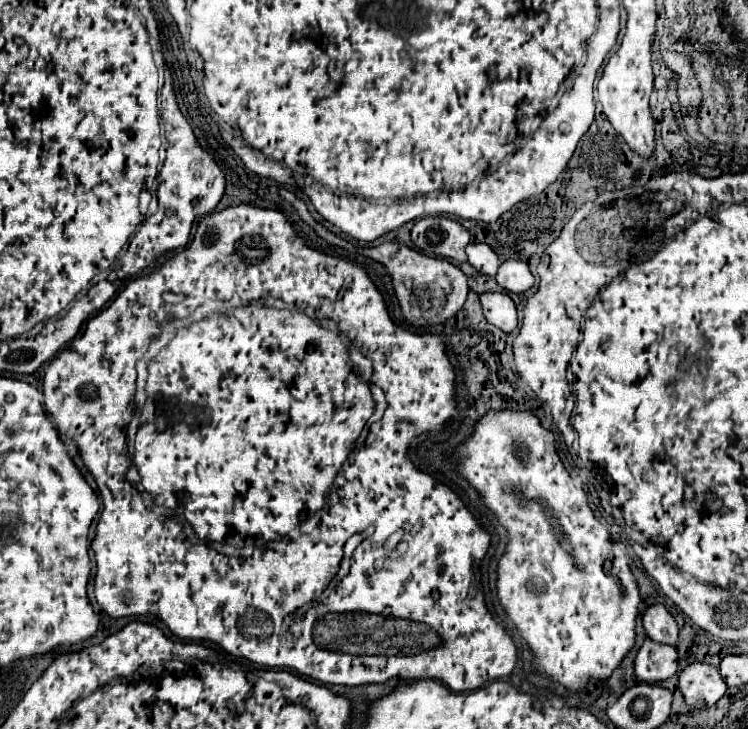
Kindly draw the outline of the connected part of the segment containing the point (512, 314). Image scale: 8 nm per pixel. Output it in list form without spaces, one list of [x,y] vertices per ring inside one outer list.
[[[481,293],[483,313],[487,321],[499,327],[505,333],[511,333],[517,327],[517,311],[515,303],[507,293]]]

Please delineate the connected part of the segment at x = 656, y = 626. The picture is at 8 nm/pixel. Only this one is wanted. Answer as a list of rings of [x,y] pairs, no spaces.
[[[649,605],[643,611],[643,627],[647,631],[647,637],[657,643],[677,645],[679,641],[679,627],[663,605]]]

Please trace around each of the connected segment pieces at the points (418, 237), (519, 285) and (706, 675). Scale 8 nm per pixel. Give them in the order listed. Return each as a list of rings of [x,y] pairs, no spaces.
[[[427,217],[413,225],[411,241],[431,257],[467,261],[465,247],[471,241],[469,231],[449,217]]]
[[[511,259],[501,263],[495,279],[503,289],[507,289],[511,293],[523,293],[523,291],[531,289],[535,283],[535,279],[529,271],[529,265],[525,261],[511,261]]]
[[[691,663],[679,673],[679,689],[685,697],[685,703],[695,709],[713,707],[727,691],[719,669],[709,663]]]

